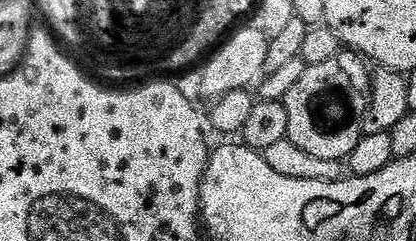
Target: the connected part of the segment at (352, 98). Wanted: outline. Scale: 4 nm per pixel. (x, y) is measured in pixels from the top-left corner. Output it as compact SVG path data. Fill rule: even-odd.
M342 52L334 60L308 66L302 80L290 88L283 100L290 124L287 141L318 160L347 160L364 134L364 119L372 88L365 59L355 52Z

